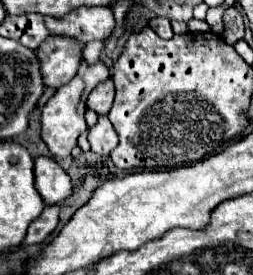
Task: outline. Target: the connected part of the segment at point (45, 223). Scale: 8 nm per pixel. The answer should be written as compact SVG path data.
M50 205L42 211L42 215L28 227L28 233L26 233L26 239L22 241L22 247L28 247L28 245L38 245L38 243L44 243L46 237L56 229L58 225L58 211L60 211L60 205Z

